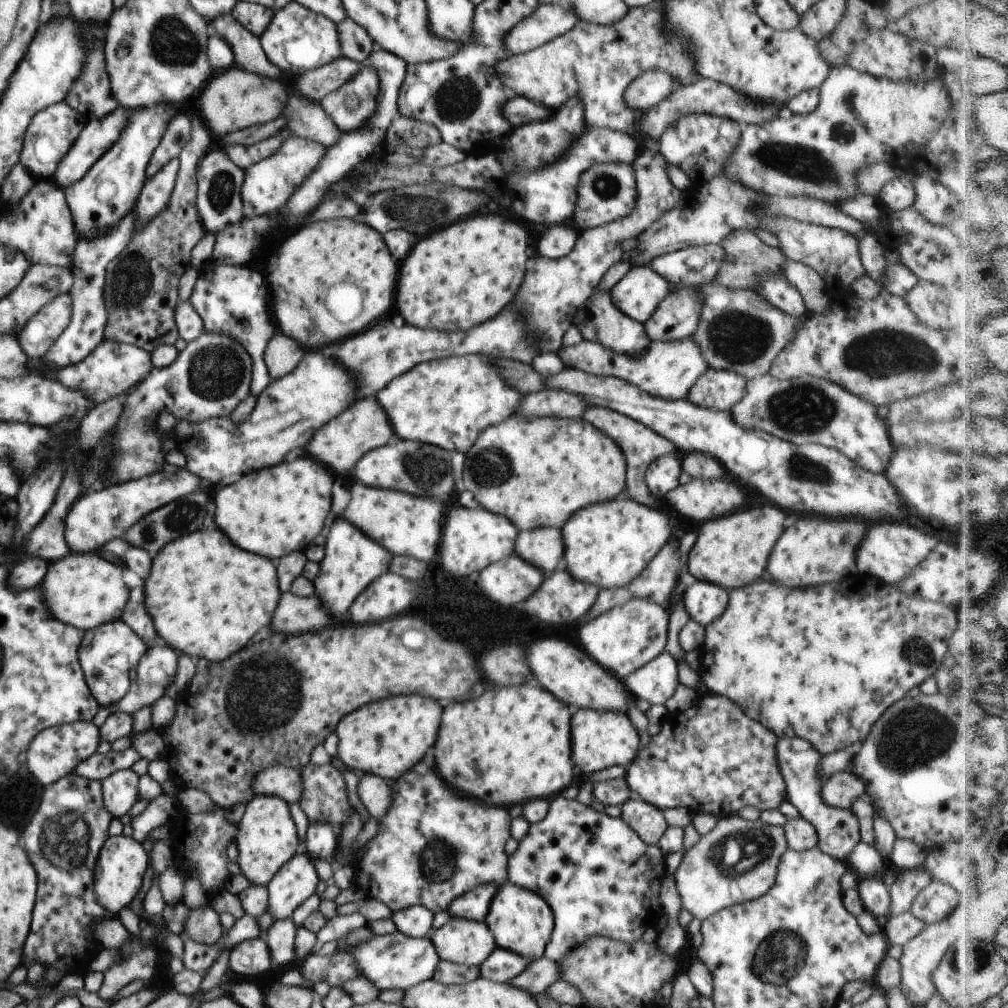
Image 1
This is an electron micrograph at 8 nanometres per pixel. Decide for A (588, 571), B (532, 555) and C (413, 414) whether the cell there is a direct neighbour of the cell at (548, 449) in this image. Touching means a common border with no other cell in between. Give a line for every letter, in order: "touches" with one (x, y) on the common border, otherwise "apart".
A: touches (587, 506)
B: touches (540, 527)
C: touches (484, 429)

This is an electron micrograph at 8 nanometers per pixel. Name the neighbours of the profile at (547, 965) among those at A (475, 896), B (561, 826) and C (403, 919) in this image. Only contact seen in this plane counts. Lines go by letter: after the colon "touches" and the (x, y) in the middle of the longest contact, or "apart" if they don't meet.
A: apart
B: touches (549, 959)
C: apart

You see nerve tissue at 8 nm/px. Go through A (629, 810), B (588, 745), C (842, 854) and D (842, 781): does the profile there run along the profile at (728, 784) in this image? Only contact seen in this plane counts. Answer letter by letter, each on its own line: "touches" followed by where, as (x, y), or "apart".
A: touches (648, 802)
B: touches (633, 758)
C: touches (779, 767)
D: apart

